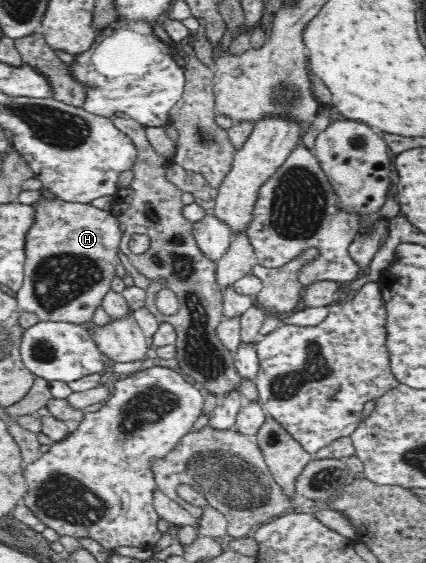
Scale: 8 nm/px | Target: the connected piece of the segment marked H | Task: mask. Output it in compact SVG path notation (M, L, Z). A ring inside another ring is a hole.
M41 198L30 206L34 208L34 221L24 241L24 277L17 291L18 306L23 312L34 312L39 320L89 326L96 307L111 289L110 281L119 263L118 250L123 237L119 219L111 211L98 209L91 203L70 203L60 198Z

